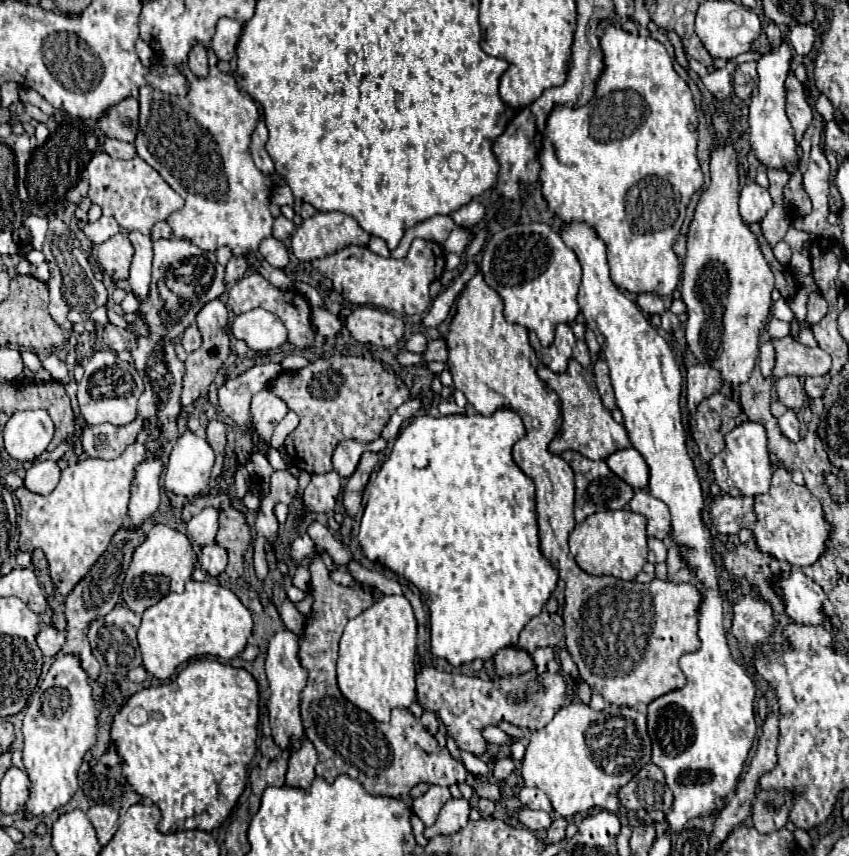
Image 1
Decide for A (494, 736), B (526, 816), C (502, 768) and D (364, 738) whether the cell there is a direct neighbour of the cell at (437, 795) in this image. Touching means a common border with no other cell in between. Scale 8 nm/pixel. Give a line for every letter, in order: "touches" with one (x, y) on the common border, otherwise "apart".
A: apart
B: apart
C: apart
D: touches (439, 785)

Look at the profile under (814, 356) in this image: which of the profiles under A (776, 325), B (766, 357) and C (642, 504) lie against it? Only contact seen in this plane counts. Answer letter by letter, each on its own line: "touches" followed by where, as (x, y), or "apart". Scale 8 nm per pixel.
A: touches (781, 337)
B: touches (774, 358)
C: apart

